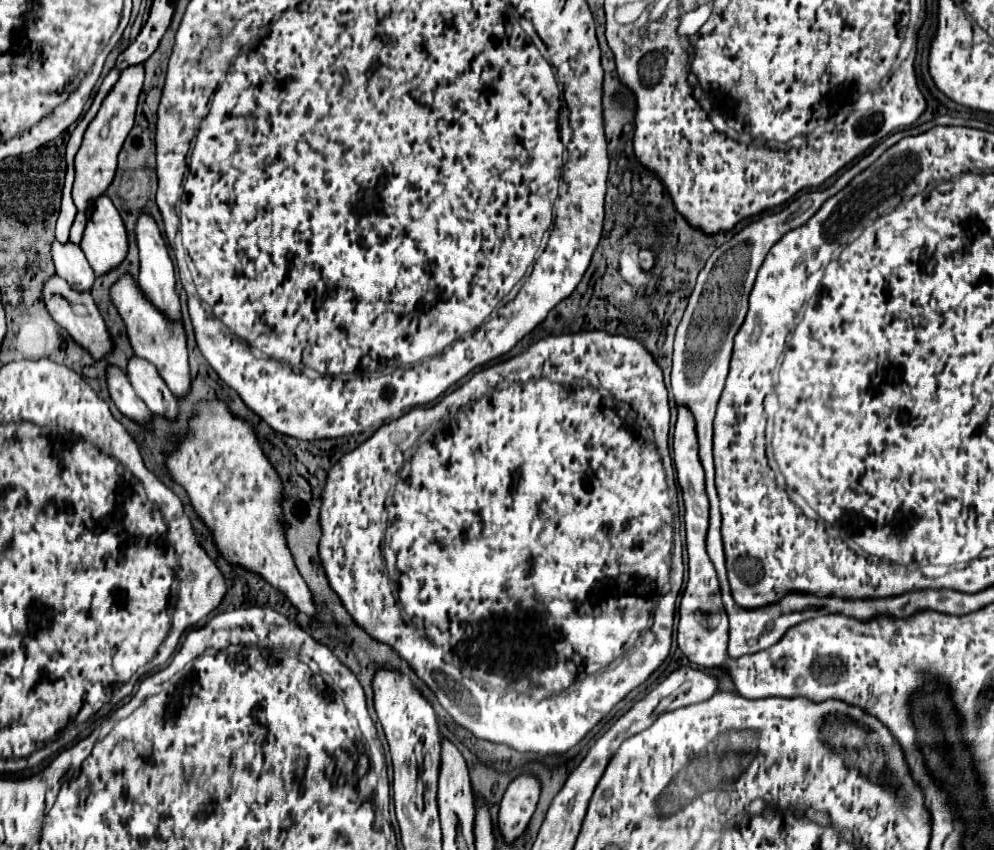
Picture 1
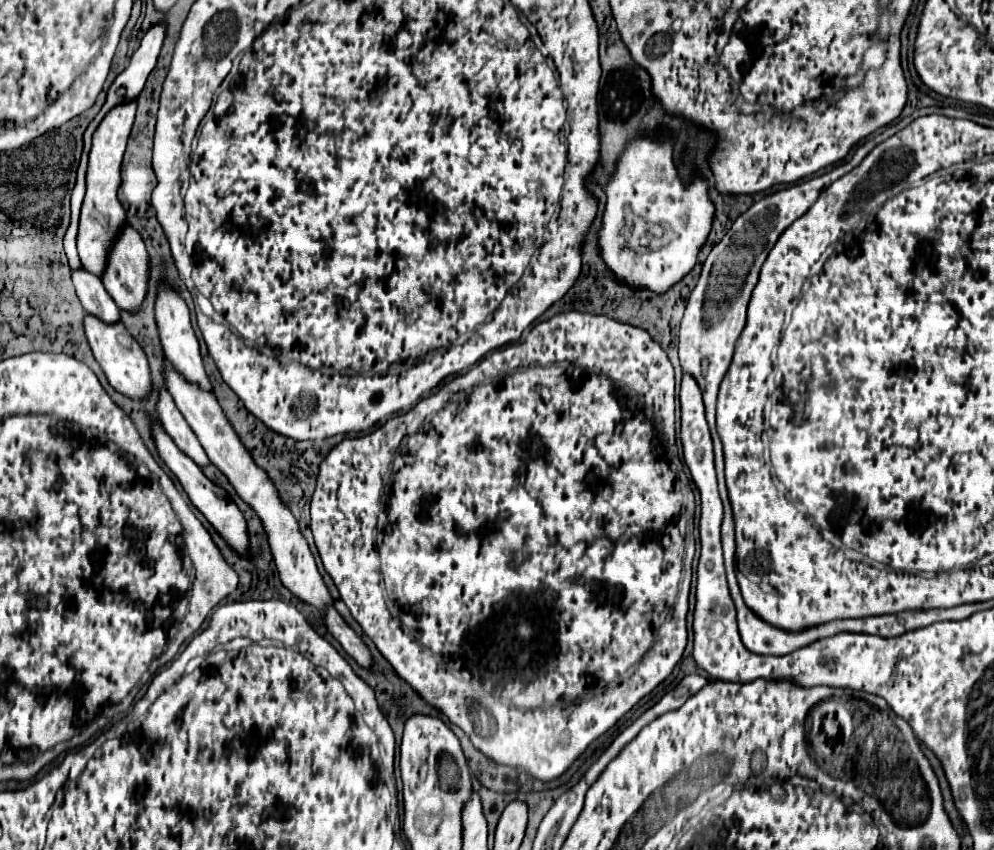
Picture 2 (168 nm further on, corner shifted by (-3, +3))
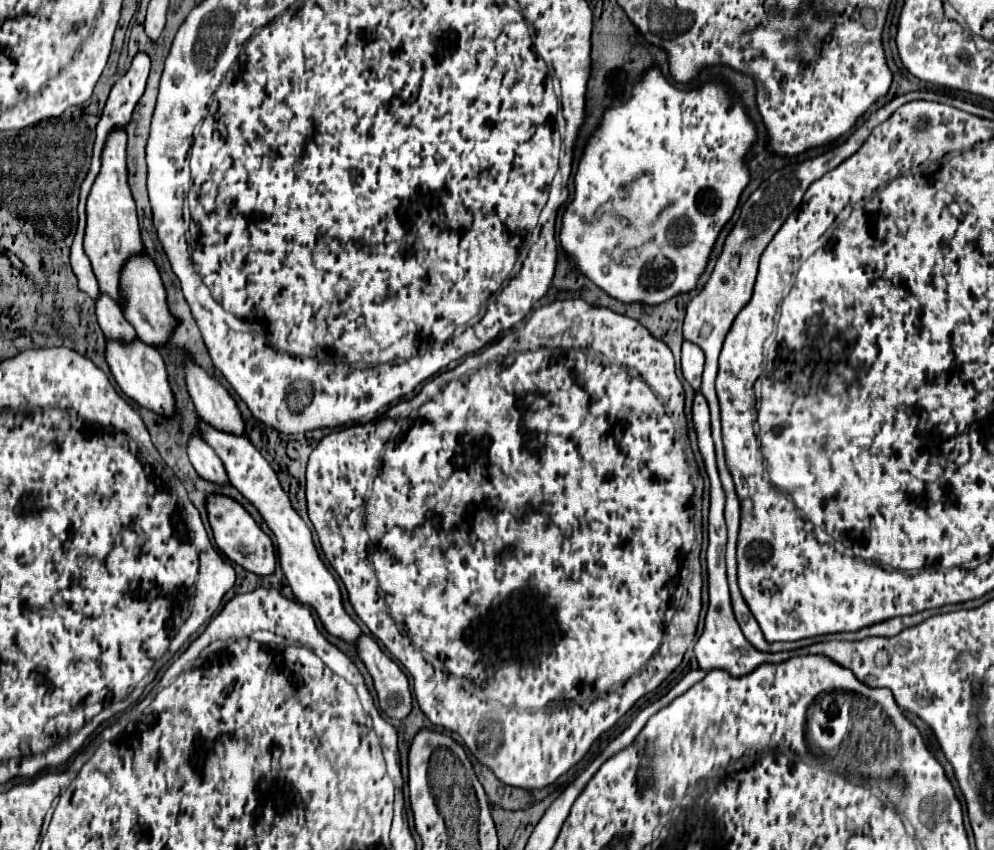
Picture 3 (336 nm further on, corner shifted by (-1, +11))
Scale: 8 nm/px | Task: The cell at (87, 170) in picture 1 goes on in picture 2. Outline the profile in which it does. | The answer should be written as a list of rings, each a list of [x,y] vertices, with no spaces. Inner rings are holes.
[[[128,101],[128,105],[116,105],[116,109],[112,109],[112,113],[104,117],[104,121],[96,127],[96,133],[92,135],[92,149],[88,155],[88,171],[86,171],[86,197],[82,205],[76,241],[78,241],[78,253],[82,265],[96,275],[102,275],[112,241],[118,229],[126,223],[126,213],[116,197],[116,191],[122,183],[120,163],[134,123],[134,115],[136,115],[136,101]]]

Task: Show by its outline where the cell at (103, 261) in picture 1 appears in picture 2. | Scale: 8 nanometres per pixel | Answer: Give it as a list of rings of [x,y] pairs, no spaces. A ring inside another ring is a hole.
[[[126,223],[120,229],[120,233],[116,235],[116,241],[112,243],[112,251],[108,253],[108,263],[102,273],[102,283],[120,309],[138,311],[144,301],[144,295],[146,295],[146,281],[148,281],[148,253],[146,253],[144,241]]]

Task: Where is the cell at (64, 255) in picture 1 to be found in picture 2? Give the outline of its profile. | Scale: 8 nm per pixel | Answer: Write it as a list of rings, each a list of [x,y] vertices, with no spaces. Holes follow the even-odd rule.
[[[80,267],[80,269],[72,271],[72,283],[76,287],[76,295],[78,295],[80,303],[84,305],[84,309],[90,315],[94,315],[106,323],[116,323],[120,319],[120,309],[116,307],[112,297],[106,293],[100,277],[96,277],[88,269]]]

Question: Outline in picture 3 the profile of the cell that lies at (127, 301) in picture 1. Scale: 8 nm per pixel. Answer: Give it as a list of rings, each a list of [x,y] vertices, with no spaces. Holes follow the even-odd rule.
[[[202,419],[198,421],[198,427],[202,429],[204,441],[222,459],[222,463],[224,463],[224,467],[228,471],[230,483],[246,499],[250,499],[258,507],[262,519],[268,523],[268,527],[276,535],[276,541],[278,541],[278,561],[280,561],[280,567],[282,567],[282,571],[284,571],[284,575],[286,575],[286,579],[288,579],[288,583],[290,583],[296,599],[300,603],[312,605],[316,609],[316,613],[318,613],[324,629],[332,637],[338,637],[338,639],[354,645],[358,641],[358,637],[362,635],[362,629],[344,611],[338,583],[334,581],[334,577],[326,569],[326,565],[320,561],[318,551],[316,551],[316,547],[312,543],[312,533],[306,527],[306,523],[300,519],[300,515],[294,511],[294,507],[290,505],[290,499],[282,491],[280,481],[278,481],[274,469],[268,465],[268,461],[260,455],[260,451],[246,437],[238,437],[238,435],[216,431],[208,423],[204,423]]]

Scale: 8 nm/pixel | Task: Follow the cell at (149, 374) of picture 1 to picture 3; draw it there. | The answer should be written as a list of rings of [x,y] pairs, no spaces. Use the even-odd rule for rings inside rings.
[[[196,435],[190,437],[188,441],[188,457],[196,469],[196,473],[216,485],[226,485],[228,483],[228,473],[220,461],[220,457],[214,453],[214,449],[198,439]]]

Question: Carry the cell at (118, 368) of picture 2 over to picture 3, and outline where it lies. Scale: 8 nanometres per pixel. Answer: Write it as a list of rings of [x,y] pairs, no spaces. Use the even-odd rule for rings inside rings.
[[[108,339],[106,361],[110,365],[110,371],[116,379],[116,383],[120,385],[120,389],[130,399],[134,399],[138,405],[142,405],[142,407],[146,407],[146,409],[150,409],[150,411],[154,411],[154,413],[158,413],[166,419],[174,417],[174,393],[172,393],[170,383],[168,383],[168,373],[166,373],[164,359],[156,349],[148,347],[140,339],[132,341],[130,345]]]

